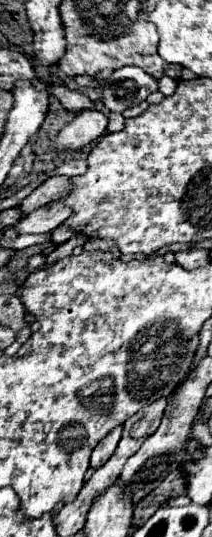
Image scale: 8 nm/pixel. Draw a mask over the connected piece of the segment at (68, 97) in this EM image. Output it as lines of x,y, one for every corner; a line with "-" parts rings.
58,87
58,91
54,93
54,97
62,103
62,107
66,107
66,109
70,109
70,111
74,111
74,113
78,113
80,109
88,109
88,107
94,107
94,103
86,97
86,95
82,95
82,93
78,93
78,91
72,91
72,89
68,89
68,87

